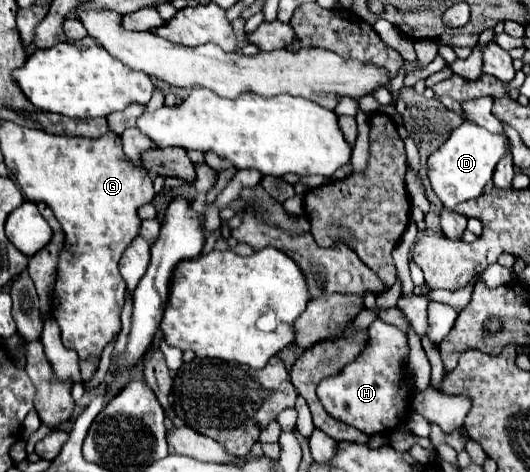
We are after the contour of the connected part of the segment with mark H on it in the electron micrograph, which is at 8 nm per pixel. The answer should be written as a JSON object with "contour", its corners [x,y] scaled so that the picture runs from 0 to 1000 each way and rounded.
{"contour":[[[709,676],[694,693],[694,710],[691,739],[683,739],[683,748],[638,794],[608,803],[596,837],[630,888],[664,900],[691,922],[709,922],[740,913],[755,896],[762,867],[774,862],[777,828],[766,799],[766,761],[774,752],[774,735],[762,701],[755,701],[747,689],[725,684],[721,676]]]}

